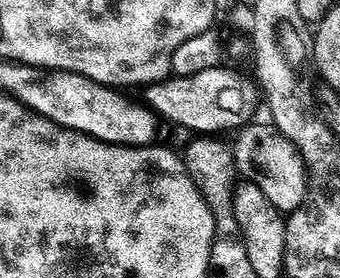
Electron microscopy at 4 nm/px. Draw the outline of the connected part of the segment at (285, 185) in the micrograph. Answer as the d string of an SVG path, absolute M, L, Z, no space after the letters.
M249 122L235 132L236 143L232 152L236 158L236 170L247 182L258 185L266 193L266 201L282 213L297 211L309 194L309 172L298 148L283 136L271 122Z

